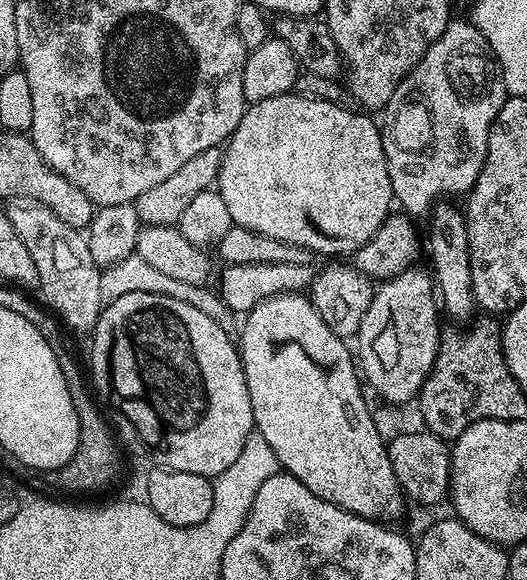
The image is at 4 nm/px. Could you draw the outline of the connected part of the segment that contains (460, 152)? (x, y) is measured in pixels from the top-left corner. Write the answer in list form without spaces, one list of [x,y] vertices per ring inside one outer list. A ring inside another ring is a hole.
[[[467,18],[449,23],[442,37],[426,49],[418,65],[394,89],[382,112],[382,145],[392,182],[392,193],[409,216],[427,216],[445,197],[467,196],[478,181],[478,173],[488,160],[488,138],[502,109],[506,92],[500,63],[494,57],[486,37]]]

